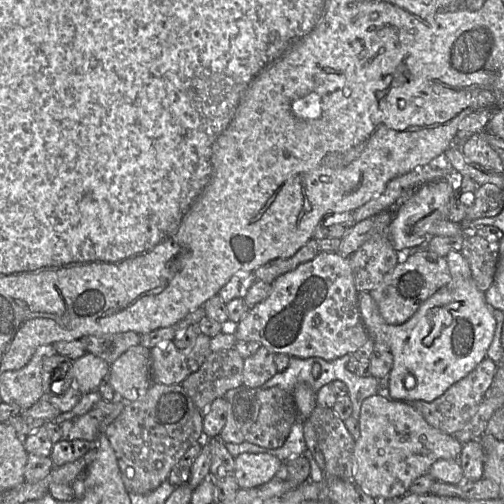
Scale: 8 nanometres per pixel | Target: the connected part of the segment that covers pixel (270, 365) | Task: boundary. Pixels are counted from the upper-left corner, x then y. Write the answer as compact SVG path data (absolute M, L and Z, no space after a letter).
M261 345L256 353L244 359L243 385L258 388L276 373L275 353Z

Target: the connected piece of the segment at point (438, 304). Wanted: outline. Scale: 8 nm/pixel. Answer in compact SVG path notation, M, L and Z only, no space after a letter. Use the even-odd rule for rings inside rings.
M450 251L447 259L451 282L431 295L405 323L389 325L382 318L378 306L369 292L358 292L358 308L368 337L374 342L387 344L393 354L393 366L388 374L388 397L392 400L413 402L422 400L432 402L440 397L449 387L466 377L484 358L494 337L496 320L492 309L486 302L485 292L476 286L470 266L460 251ZM435 321L434 335L439 337L430 346L423 344L423 339L431 332Z

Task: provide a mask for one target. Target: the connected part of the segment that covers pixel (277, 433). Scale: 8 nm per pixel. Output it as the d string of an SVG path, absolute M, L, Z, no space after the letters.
M274 386L257 392L259 414L245 440L265 448L280 448L285 443L298 412L291 393Z

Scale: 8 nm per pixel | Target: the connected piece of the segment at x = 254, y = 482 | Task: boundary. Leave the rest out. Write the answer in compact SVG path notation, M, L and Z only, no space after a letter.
M268 453L239 454L235 458L234 475L239 488L254 488L272 480L283 461Z

